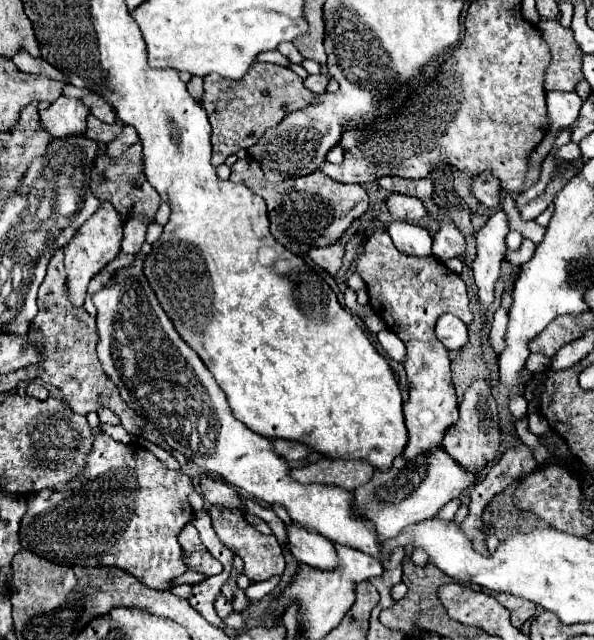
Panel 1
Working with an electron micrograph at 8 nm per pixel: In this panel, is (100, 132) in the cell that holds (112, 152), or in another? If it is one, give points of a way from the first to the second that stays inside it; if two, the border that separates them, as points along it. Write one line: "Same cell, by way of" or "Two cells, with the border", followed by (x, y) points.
Two cells, with the border (106, 145), (109, 142), (112, 142), (117, 136), (119, 136), (119, 134), (122, 132), (123, 126), (126, 125)

